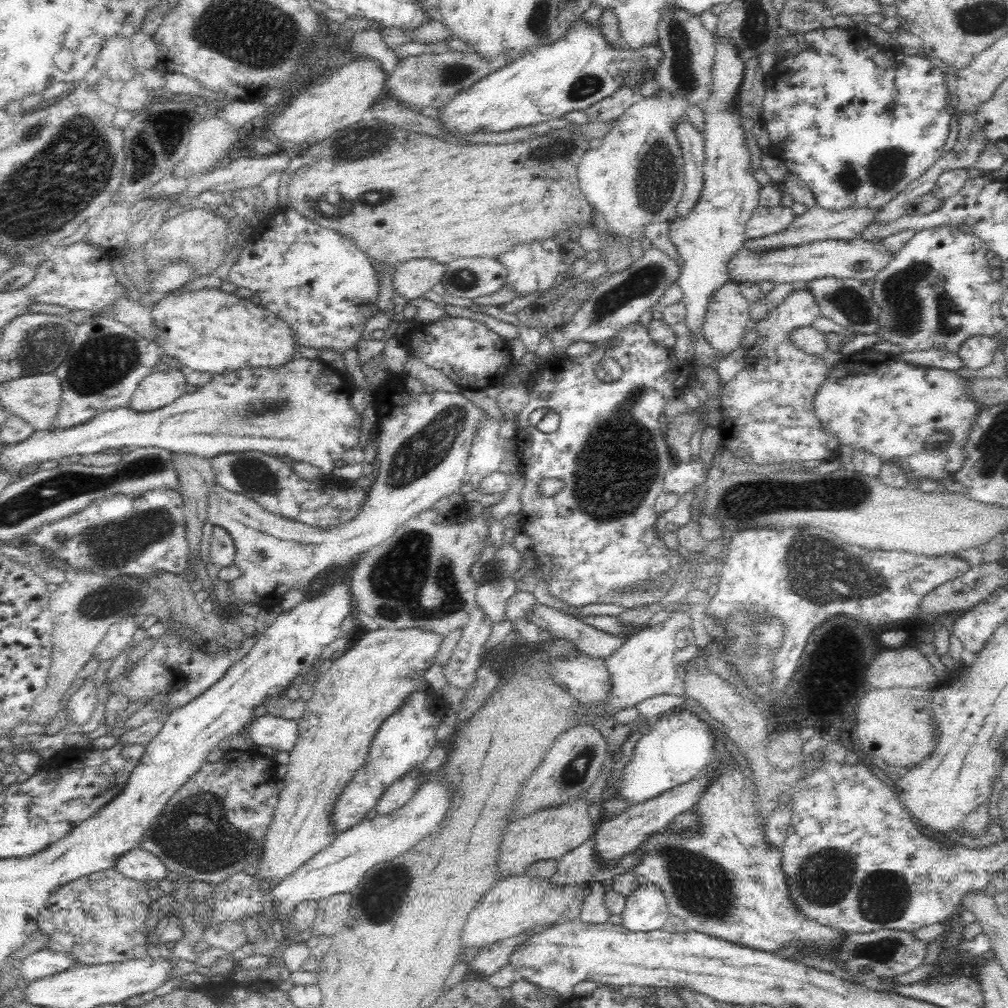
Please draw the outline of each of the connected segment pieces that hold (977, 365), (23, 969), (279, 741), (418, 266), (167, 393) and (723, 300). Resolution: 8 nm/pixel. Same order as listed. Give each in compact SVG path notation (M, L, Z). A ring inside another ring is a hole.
M973 336L964 342L957 355L962 359L962 367L968 370L980 370L994 360L997 347L996 338Z
M38 950L34 954L25 957L21 961L20 972L26 983L32 980L52 976L58 972L64 972L77 964L76 959L64 955L62 952L50 950Z
M272 715L254 717L238 734L248 734L254 745L290 752L296 740L296 721ZM243 730L243 732L241 732Z
M412 259L395 268L390 280L394 294L406 300L424 297L434 284L440 283L444 265L430 259Z
M161 367L139 382L129 410L146 414L175 402L185 393L185 375L170 367Z
M728 281L711 296L703 336L714 348L717 360L730 357L741 345L751 323L749 306L738 284Z

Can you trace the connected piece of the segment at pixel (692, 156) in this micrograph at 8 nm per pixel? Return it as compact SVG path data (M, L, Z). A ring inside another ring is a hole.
M687 117L678 118L674 135L684 159L685 189L681 202L675 208L674 220L678 221L696 205L703 186L705 142L700 131L690 123Z

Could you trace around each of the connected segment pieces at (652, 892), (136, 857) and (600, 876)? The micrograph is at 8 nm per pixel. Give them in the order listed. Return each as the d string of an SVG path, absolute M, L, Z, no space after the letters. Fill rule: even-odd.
M642 882L640 887L625 898L625 908L620 914L622 922L620 925L632 933L648 933L663 928L669 915L667 901L659 887Z
M136 847L120 856L112 870L123 874L125 878L150 885L164 878L172 877L166 865L142 847Z
M591 838L559 860L558 872L554 873L550 882L553 886L568 886L568 884L588 881L598 881L600 884L604 884L609 882L612 876L636 867L636 860L638 860L638 855L634 851L622 858L616 868L609 870L596 859L594 838Z

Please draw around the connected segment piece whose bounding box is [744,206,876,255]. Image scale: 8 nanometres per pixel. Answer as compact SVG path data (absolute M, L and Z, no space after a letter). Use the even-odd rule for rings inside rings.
M810 207L808 210L799 216L795 216L794 220L780 232L770 236L763 236L758 239L746 239L744 247L752 253L761 255L768 251L776 249L785 249L786 247L800 246L801 244L811 243L821 240L836 240L836 239L853 239L860 237L862 231L872 223L876 213L870 209L854 208L841 210L840 212L830 212L819 207Z

